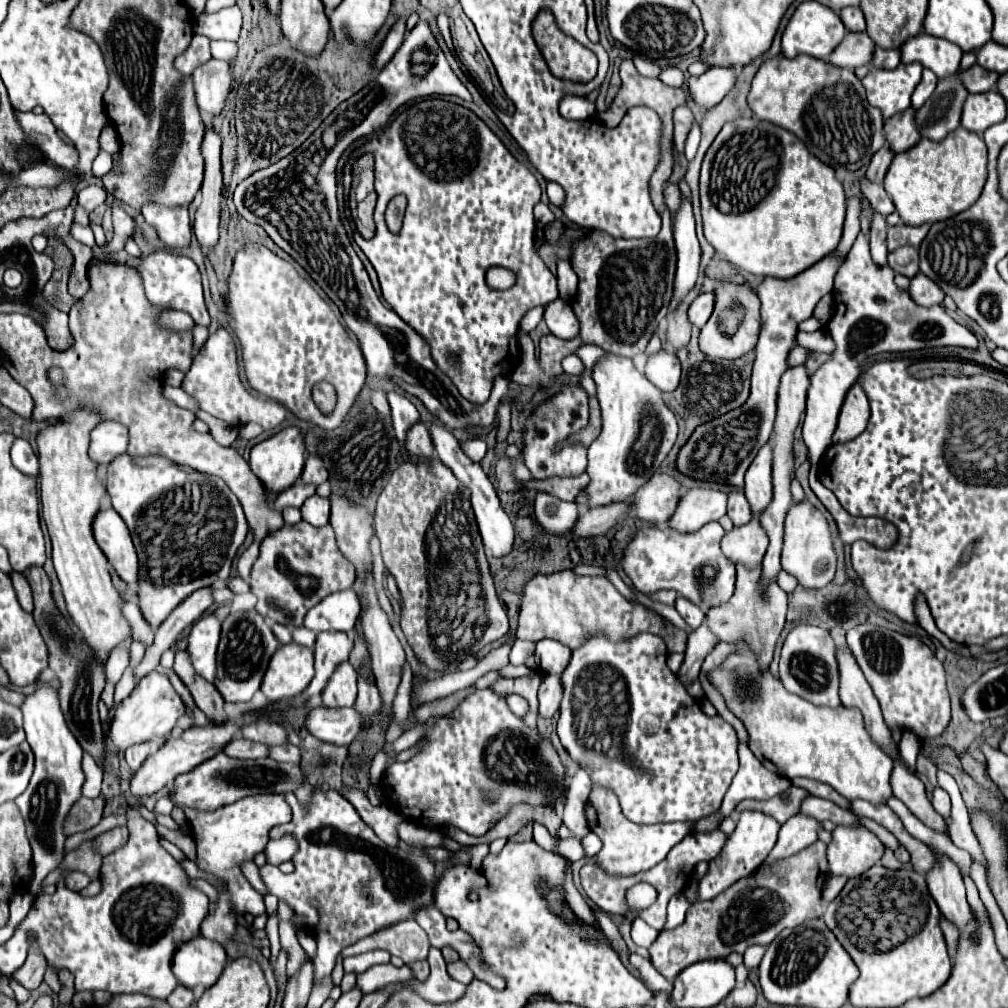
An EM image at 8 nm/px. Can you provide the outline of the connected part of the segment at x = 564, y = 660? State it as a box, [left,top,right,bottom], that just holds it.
[536,640,570,674]

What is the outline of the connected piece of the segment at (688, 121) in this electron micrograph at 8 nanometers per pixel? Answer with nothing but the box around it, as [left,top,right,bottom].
[674,106,694,156]

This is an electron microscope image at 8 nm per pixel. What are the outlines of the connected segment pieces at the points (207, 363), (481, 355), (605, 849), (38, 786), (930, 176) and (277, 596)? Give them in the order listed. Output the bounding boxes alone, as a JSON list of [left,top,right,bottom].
[[182,328,286,430],[356,98,558,404],[586,784,696,876],[14,678,84,890],[884,126,988,224],[250,522,356,630]]

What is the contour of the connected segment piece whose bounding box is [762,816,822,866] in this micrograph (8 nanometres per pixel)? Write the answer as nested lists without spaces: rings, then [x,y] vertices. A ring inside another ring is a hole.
[[[792,816],[788,822],[782,824],[780,834],[778,834],[778,842],[762,866],[770,866],[778,860],[784,860],[784,858],[798,854],[800,850],[804,850],[806,846],[810,846],[812,842],[818,840],[820,828],[822,828],[822,824],[816,822],[814,818]]]

